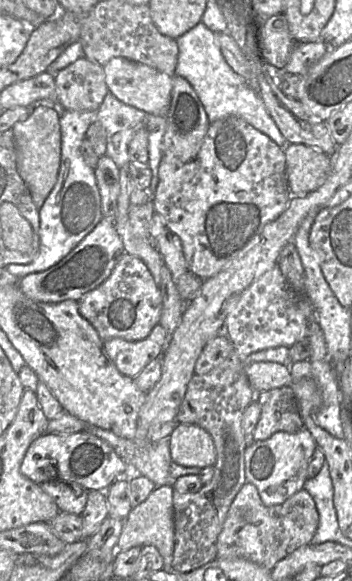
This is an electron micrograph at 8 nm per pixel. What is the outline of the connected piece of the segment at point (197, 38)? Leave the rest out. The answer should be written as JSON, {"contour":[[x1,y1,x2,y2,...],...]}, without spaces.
{"contour":[[199,22,188,32,178,37,176,42,179,54,175,74,191,84,205,109,210,124,225,117,235,116,268,136,279,147,285,148,289,144,268,113,257,90,227,64,216,44,213,31]]}

